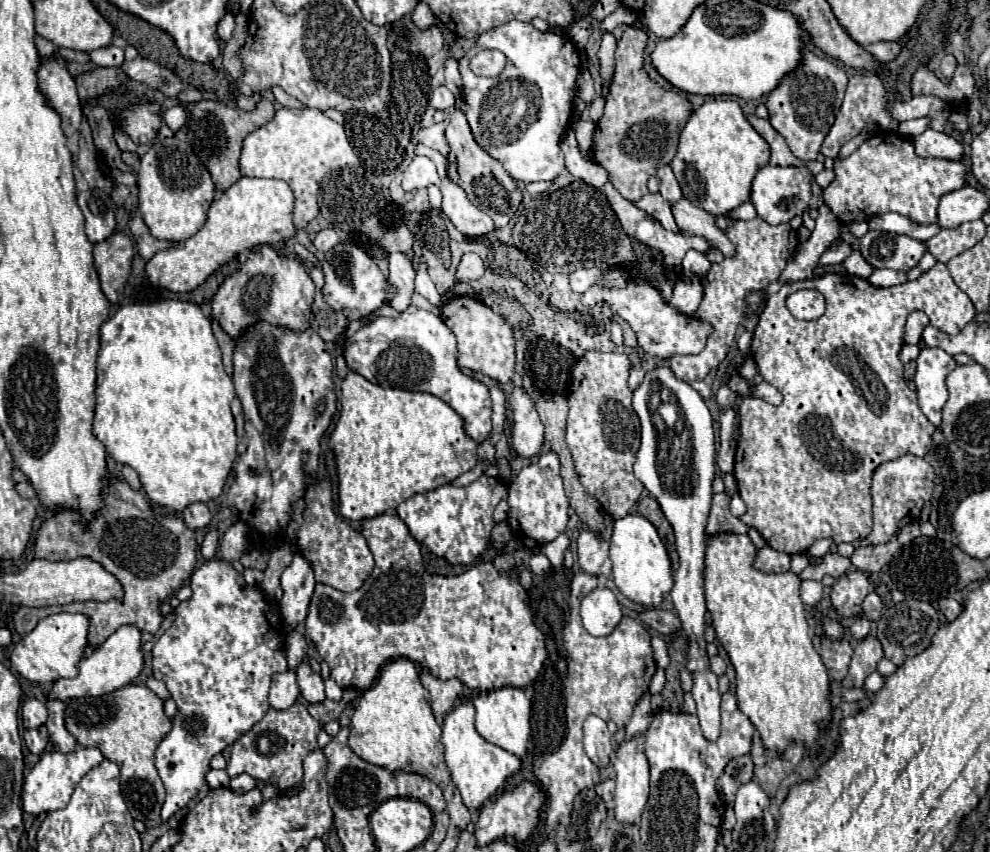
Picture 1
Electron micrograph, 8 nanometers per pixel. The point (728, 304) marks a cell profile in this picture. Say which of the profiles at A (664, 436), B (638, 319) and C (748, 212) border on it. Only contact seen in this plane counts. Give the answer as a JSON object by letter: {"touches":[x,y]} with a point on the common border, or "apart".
{"A":{"touches":[684,381]},"B":{"touches":[705,343]},"C":{"touches":[745,219]}}

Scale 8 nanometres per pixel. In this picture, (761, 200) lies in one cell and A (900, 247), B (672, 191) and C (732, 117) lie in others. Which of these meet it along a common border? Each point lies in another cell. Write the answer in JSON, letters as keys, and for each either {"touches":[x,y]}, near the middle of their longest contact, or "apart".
{"A":"apart","B":"apart","C":{"touches":[753,179]}}

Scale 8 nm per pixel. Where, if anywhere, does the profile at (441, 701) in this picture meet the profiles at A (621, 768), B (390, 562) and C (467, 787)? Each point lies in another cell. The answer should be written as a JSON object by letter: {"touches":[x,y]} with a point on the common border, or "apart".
{"A":"apart","B":{"touches":[444,680]},"C":{"touches":[446,713]}}

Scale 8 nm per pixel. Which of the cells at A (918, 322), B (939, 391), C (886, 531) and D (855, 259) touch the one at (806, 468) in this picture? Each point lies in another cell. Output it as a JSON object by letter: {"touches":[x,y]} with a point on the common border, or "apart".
{"A":{"touches":[906,320]},"B":{"touches":[922,410]},"C":{"touches":[871,481]},"D":{"touches":[857,276]}}

